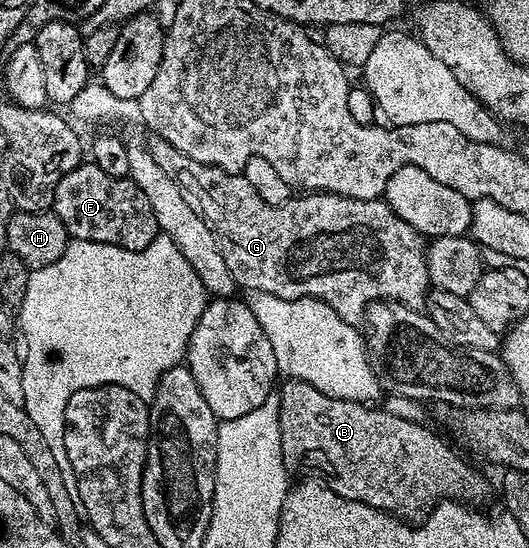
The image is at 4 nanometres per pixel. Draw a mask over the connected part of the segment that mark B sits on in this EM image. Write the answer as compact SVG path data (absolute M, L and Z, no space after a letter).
M285 380L278 389L280 399L280 442L282 443L282 455L289 470L300 472L300 475L319 475L320 473L334 473L330 475L332 485L329 490L338 495L342 495L347 501L361 501L375 509L383 509L385 513L391 513L401 519L408 519L411 513L416 513L424 508L423 511L431 511L440 504L441 501L455 501L457 503L480 503L488 493L488 481L476 469L471 469L438 434L432 429L427 429L427 424L418 422L407 422L406 419L400 419L395 415L388 414L383 407L369 407L362 402L350 402L342 398L331 398L330 395L324 395L322 391L316 390L310 383Z

